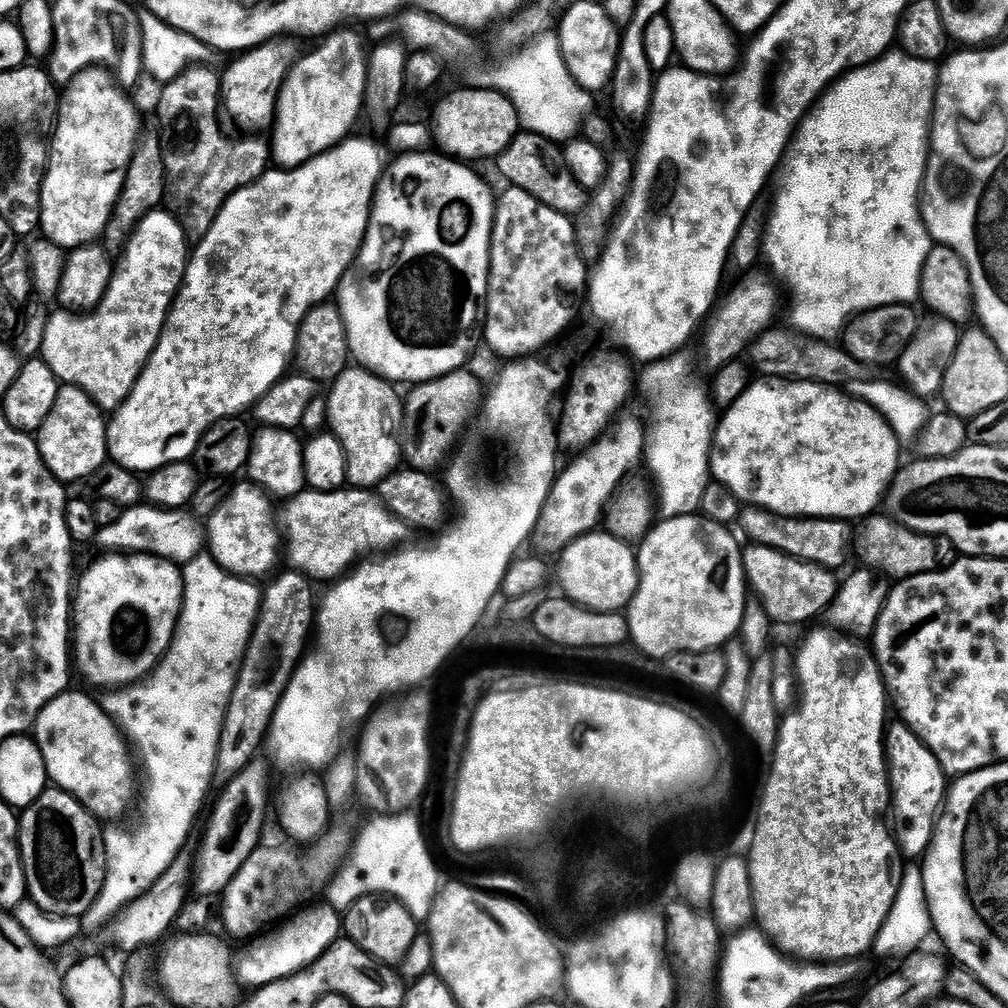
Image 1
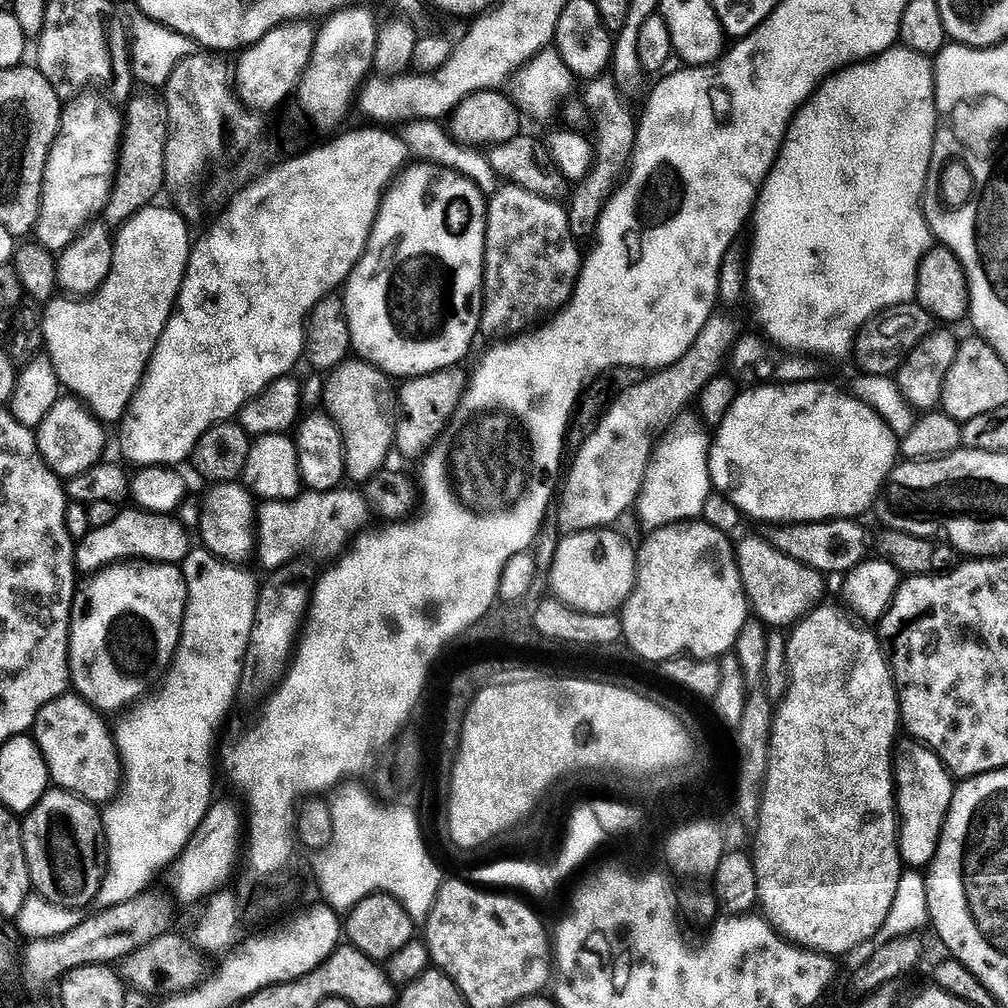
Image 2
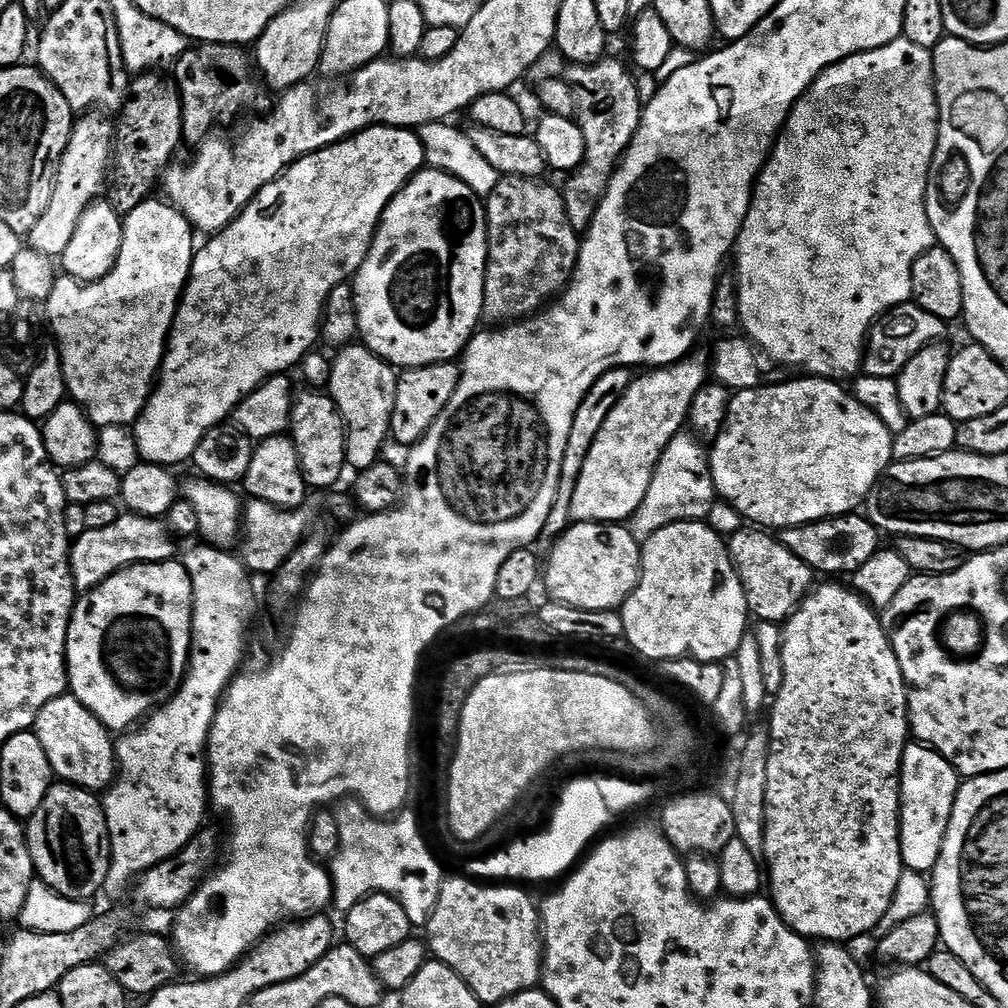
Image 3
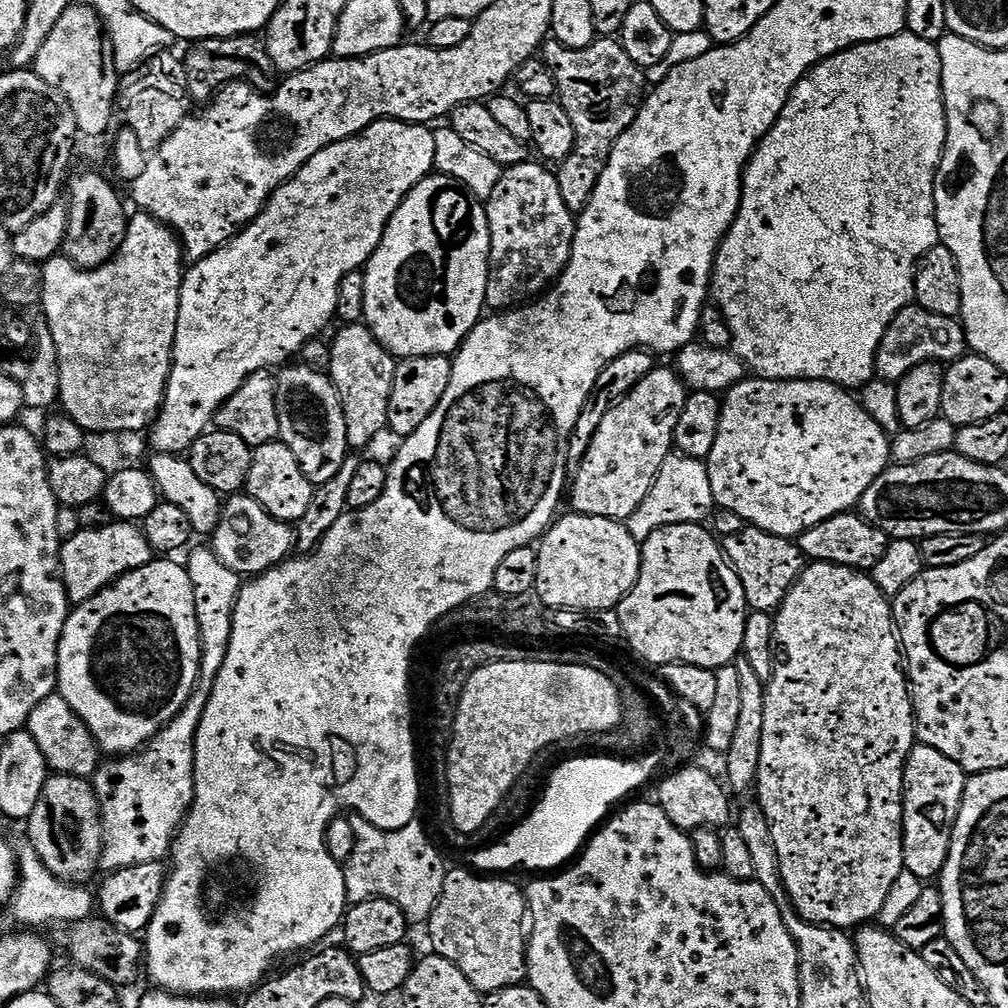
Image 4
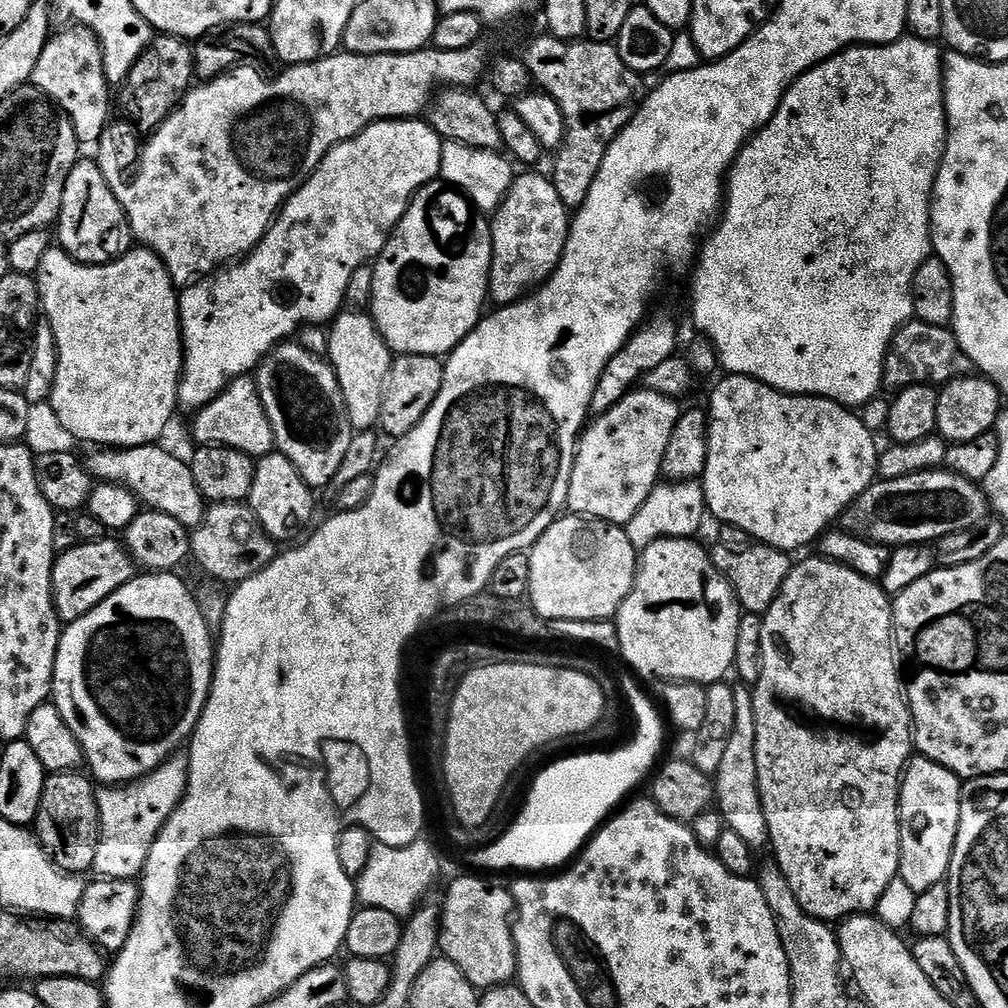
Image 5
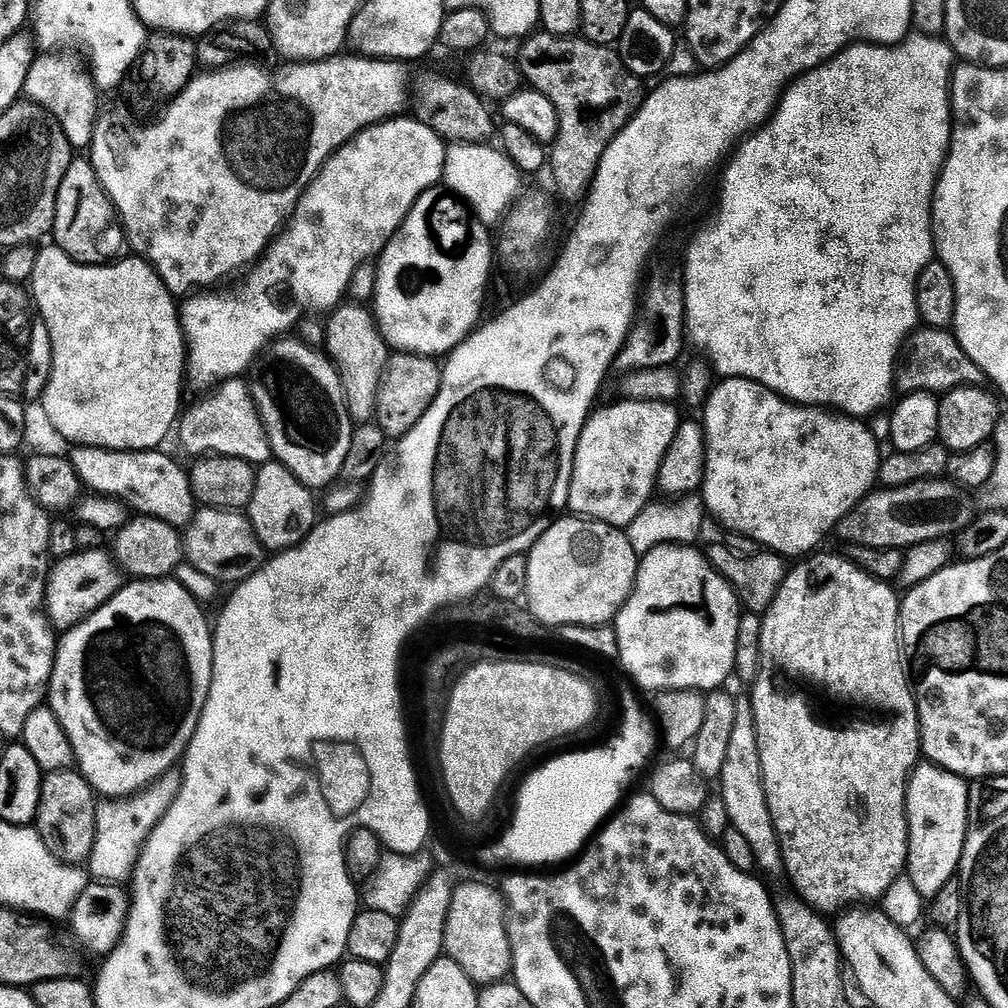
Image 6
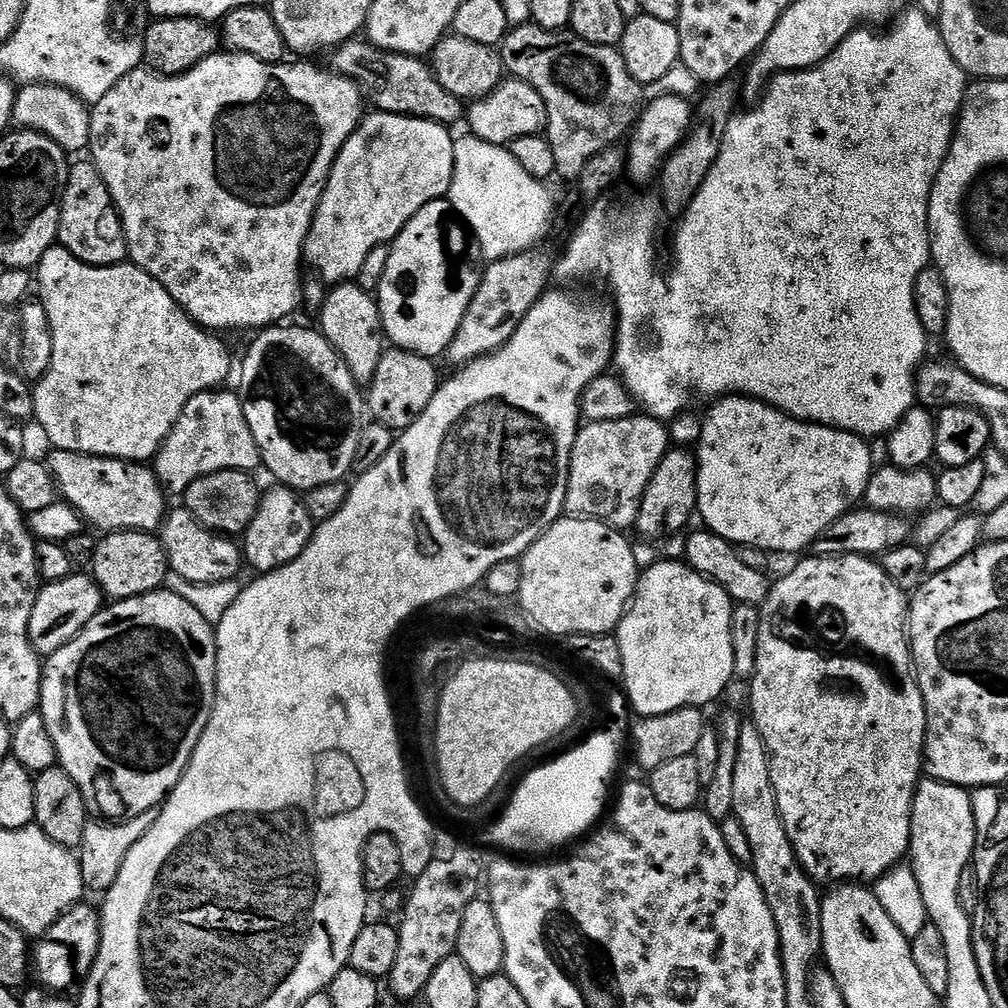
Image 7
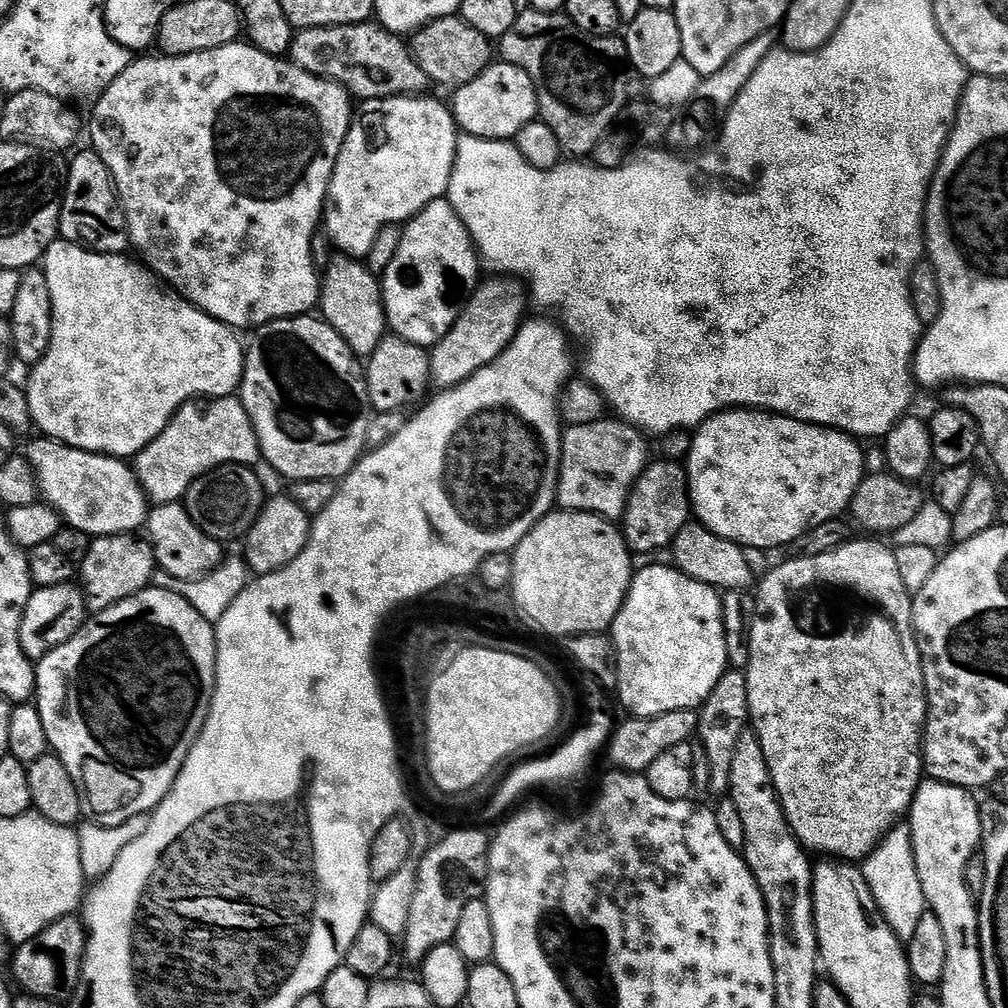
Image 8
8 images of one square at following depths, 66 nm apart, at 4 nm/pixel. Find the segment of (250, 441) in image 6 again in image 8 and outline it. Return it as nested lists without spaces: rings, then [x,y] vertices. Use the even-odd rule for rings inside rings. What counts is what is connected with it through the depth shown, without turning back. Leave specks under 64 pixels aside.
[[[224,398],[211,404],[214,405],[204,409],[196,408],[200,406],[181,408],[163,434],[145,452],[135,457],[134,471],[144,495],[153,505],[181,503],[193,491],[191,488],[195,480],[227,464],[248,468],[251,464],[261,463],[260,443],[239,399]]]

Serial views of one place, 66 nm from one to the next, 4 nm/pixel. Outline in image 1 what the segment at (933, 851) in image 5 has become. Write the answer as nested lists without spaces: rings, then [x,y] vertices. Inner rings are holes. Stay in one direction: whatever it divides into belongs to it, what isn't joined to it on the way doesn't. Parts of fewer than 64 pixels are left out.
[[[902,722],[889,727],[886,732],[886,765],[890,785],[890,804],[901,816],[894,824],[894,836],[901,853],[923,857],[932,845],[932,833],[936,827],[938,813],[946,800],[946,773],[940,759],[916,737]]]

